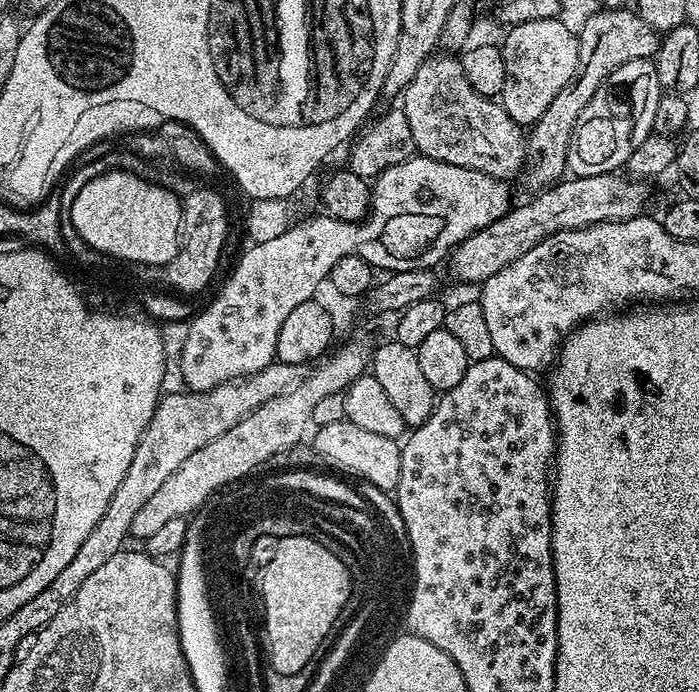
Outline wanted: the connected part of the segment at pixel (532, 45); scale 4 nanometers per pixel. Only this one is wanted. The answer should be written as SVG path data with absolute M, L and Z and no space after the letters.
M563 19L543 20L542 22L522 22L507 29L502 43L505 58L504 90L498 97L506 114L521 126L531 126L542 114L546 106L554 102L558 90L572 81L578 66L577 33L563 24Z

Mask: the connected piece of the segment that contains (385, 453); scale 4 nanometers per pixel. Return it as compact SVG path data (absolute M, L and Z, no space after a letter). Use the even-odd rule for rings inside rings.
M346 419L330 422L330 426L316 428L311 436L312 448L316 451L317 458L325 460L332 467L329 469L335 470L345 477L353 476L353 478L348 477L353 481L365 480L366 483L373 484L380 492L395 493L398 477L402 475L402 454L400 453L402 444L400 440L382 438L382 434L361 430L359 426L354 426L354 422Z

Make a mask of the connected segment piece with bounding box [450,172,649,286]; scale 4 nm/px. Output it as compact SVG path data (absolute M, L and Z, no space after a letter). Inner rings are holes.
M616 172L561 178L551 188L537 191L533 200L509 207L505 216L490 222L490 226L470 234L457 244L450 253L452 276L464 284L480 286L484 281L494 278L498 270L506 270L510 262L518 262L522 254L538 246L538 242L542 242L550 234L585 228L587 224L629 220L639 216L645 211L648 187L647 183L639 179Z

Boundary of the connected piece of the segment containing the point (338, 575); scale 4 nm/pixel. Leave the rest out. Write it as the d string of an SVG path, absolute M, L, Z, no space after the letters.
M281 536L275 541L274 544L274 558L270 558L270 562L262 569L262 575L258 580L258 592L262 597L263 603L263 623L262 632L265 636L268 635L268 648L267 651L276 659L276 668L280 672L297 672L300 664L305 664L310 655L310 649L316 648L316 644L320 644L320 636L324 636L328 627L333 627L336 624L336 617L340 615L340 604L344 604L344 595L352 593L352 574L344 565L344 561L335 556L326 546L316 541L313 536Z

